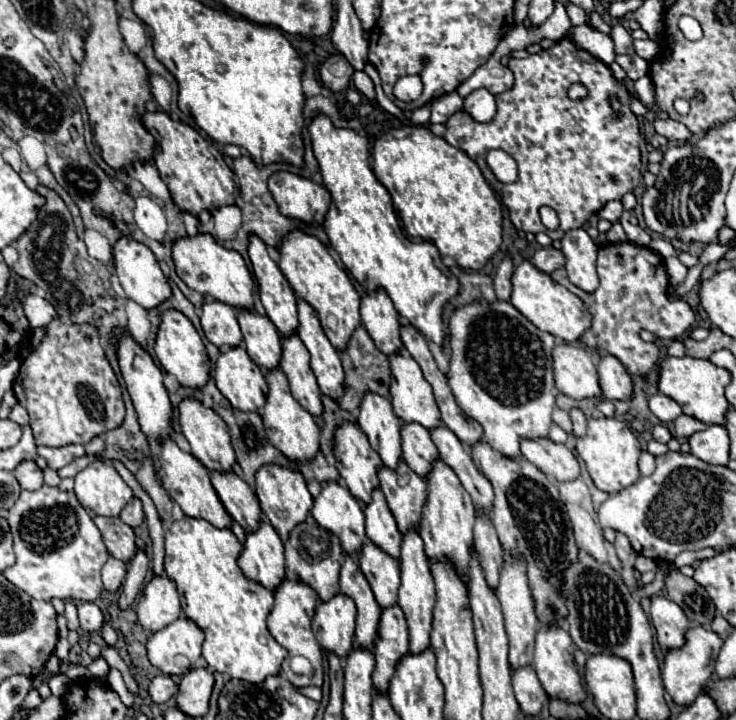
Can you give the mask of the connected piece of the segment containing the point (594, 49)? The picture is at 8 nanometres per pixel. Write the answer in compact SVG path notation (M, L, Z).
M581 25L577 26L577 33L571 33L571 37L567 38L582 50L594 54L594 58L598 58L606 64L614 62L614 56L616 56L614 42L608 34L602 34L602 32L593 30L587 25Z

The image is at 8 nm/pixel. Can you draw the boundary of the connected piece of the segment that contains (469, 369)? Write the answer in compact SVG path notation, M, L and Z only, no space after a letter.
M478 300L460 308L450 318L450 378L448 384L456 396L464 414L484 428L486 442L506 458L520 458L520 440L548 438L554 410L554 376L552 376L552 348L554 336L538 330L528 318L524 318L510 302L494 302L492 318L490 304Z

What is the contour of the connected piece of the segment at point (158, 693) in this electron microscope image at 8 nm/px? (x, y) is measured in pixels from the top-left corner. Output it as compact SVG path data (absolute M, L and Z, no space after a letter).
M158 675L150 684L150 696L156 704L168 702L178 692L178 684L168 675Z

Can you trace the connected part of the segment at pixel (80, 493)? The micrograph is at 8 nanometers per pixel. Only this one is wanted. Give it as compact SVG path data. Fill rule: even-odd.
M98 458L76 474L74 490L80 504L98 516L118 516L132 500L132 488L120 478L116 468Z

